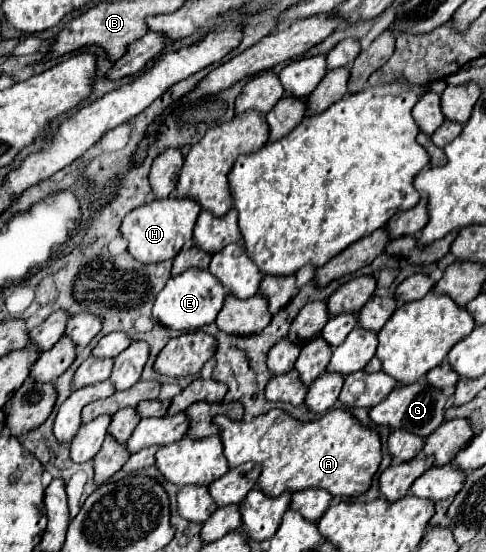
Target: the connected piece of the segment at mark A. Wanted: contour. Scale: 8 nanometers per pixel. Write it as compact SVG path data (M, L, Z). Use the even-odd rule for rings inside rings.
M279 409L251 421L229 421L225 415L217 415L213 423L219 425L229 469L247 461L263 465L257 487L269 497L279 497L285 491L325 489L333 497L351 499L369 489L381 463L379 435L359 425L347 409L333 409L309 423L295 421Z

